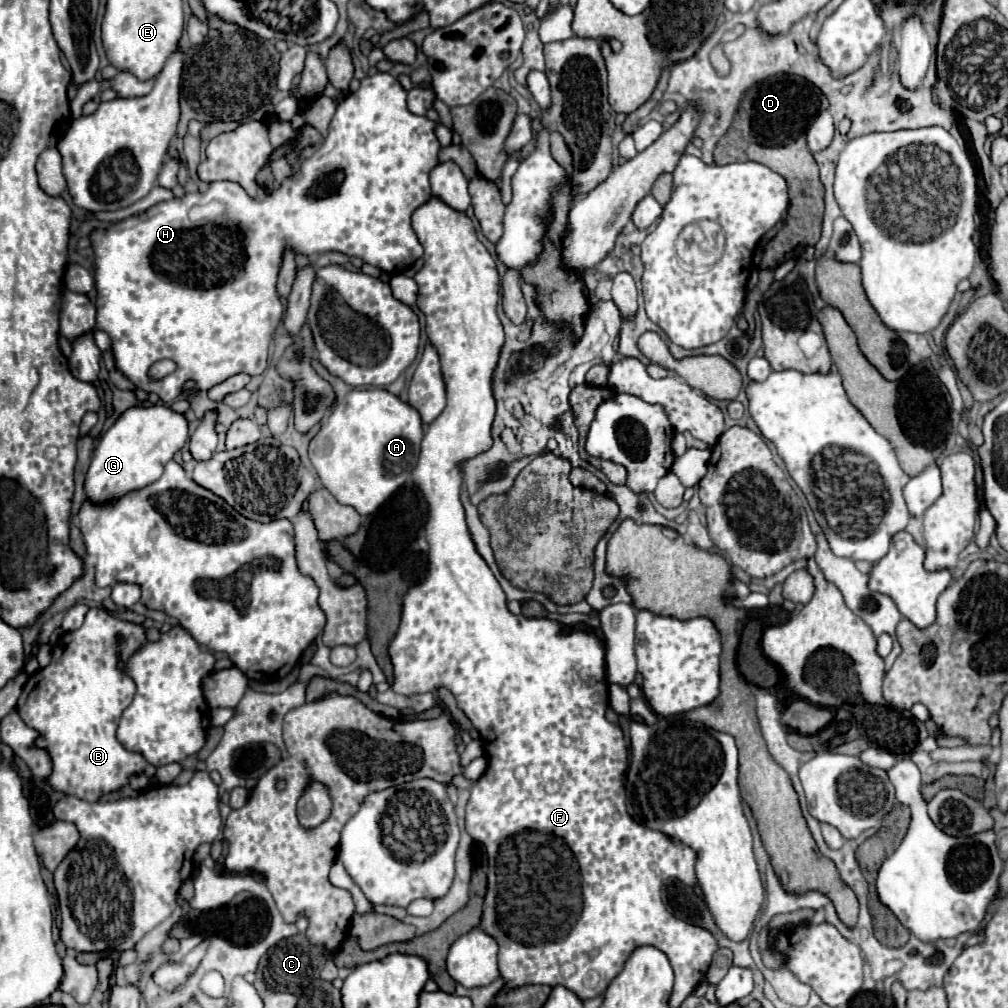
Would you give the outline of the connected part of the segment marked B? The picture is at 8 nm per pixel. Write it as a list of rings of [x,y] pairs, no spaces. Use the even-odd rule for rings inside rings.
[[[89,608],[83,626],[73,632],[61,634],[59,640],[53,644],[51,664],[29,676],[27,684],[23,686],[23,694],[17,702],[17,712],[23,722],[27,722],[27,726],[43,734],[43,738],[39,738],[39,746],[47,746],[47,750],[51,750],[53,772],[47,782],[55,790],[95,802],[103,794],[125,786],[131,776],[145,770],[147,760],[137,752],[127,752],[115,738],[119,714],[123,714],[135,694],[135,684],[131,682],[131,678],[127,678],[127,674],[119,674],[117,662],[119,658],[127,660],[143,642],[147,642],[143,626],[113,618],[103,608]]]

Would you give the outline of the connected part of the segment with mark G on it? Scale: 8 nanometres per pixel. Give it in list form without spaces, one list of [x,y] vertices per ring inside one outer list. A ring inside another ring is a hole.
[[[133,406],[103,434],[85,476],[85,498],[93,504],[113,502],[133,490],[145,488],[161,478],[163,466],[189,440],[189,426],[183,414],[167,406]]]

